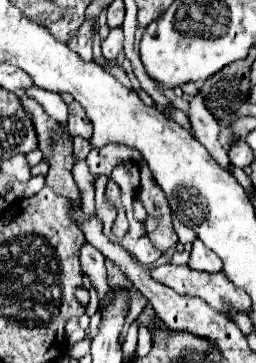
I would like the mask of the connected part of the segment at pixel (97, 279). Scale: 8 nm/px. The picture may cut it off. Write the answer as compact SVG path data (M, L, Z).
M84 242L80 248L79 259L82 271L88 275L91 285L97 290L100 308L104 296L111 290L107 283L105 258L102 252L98 252L90 242Z

